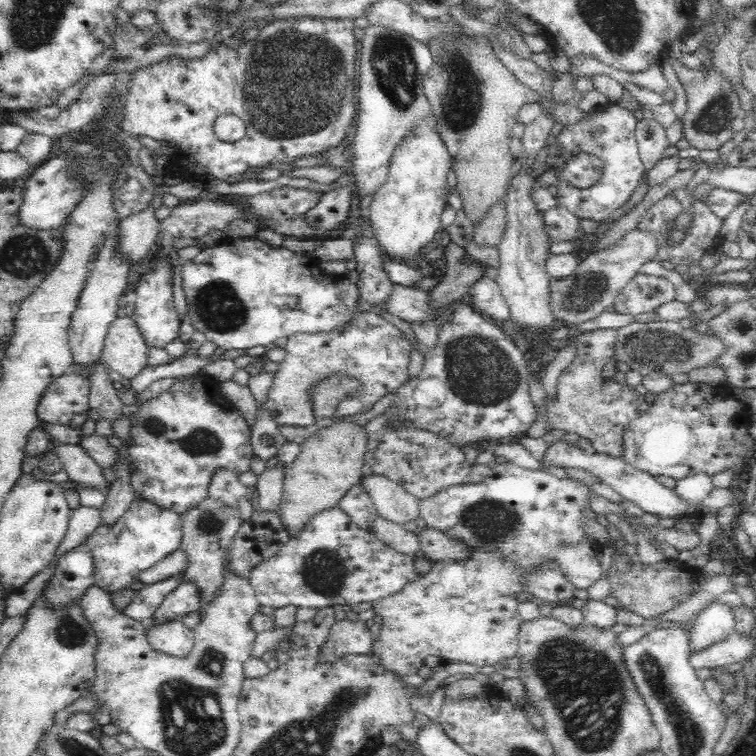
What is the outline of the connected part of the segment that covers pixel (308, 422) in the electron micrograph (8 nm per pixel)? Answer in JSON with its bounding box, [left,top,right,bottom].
[266,311,412,427]

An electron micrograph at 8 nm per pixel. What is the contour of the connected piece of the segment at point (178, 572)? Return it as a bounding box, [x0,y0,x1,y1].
[139,546,189,585]

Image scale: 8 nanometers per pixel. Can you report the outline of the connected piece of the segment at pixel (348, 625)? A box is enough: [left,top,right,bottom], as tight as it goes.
[322,622,373,664]

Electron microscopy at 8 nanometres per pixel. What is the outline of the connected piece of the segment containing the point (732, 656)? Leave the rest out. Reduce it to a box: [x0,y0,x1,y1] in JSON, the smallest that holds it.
[688,632,754,669]

